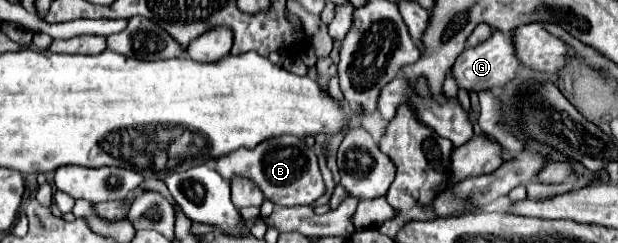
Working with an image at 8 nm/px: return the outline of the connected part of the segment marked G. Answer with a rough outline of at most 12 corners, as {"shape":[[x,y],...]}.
{"shape":[[495,31],[465,49],[459,87],[503,87],[519,69],[513,31]]}

